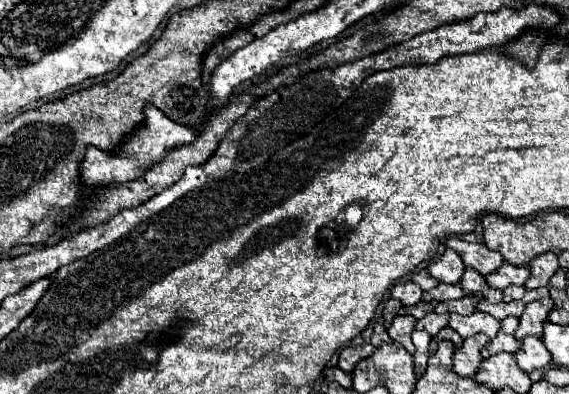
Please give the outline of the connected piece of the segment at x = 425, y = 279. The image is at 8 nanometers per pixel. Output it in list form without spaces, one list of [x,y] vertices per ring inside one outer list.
[[[427,269],[417,271],[417,273],[413,275],[413,283],[417,283],[423,291],[429,291],[429,289],[433,289],[433,287],[437,285],[437,281],[427,273]]]

